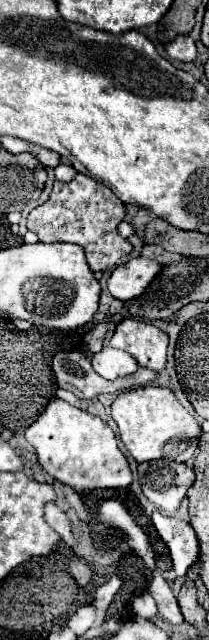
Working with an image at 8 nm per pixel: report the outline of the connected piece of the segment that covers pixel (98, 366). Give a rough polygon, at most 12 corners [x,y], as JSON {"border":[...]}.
{"border":[[104,346],[92,368],[116,380],[134,374],[138,362],[128,352]]}

